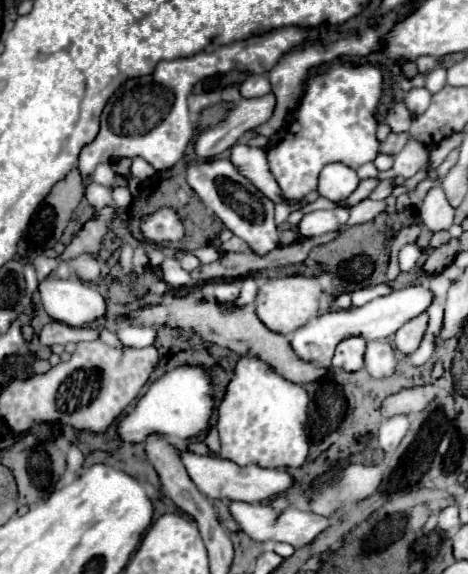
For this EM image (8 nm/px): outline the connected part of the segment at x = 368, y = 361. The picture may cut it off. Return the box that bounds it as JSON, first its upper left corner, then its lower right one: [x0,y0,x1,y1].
[364,341,396,377]

